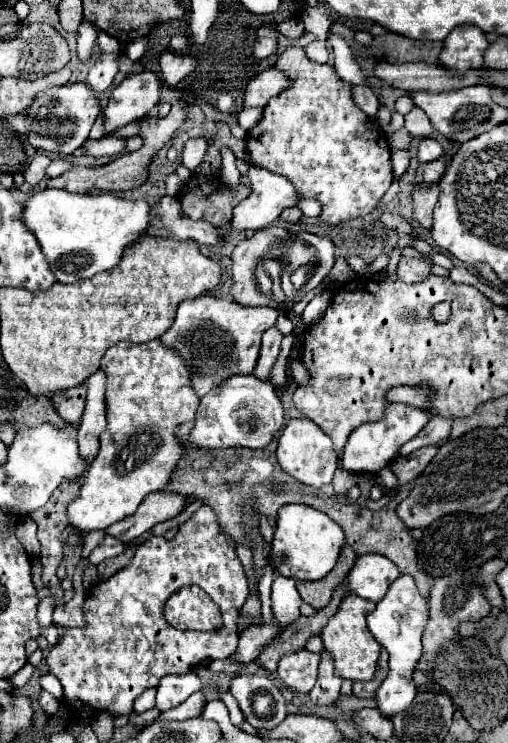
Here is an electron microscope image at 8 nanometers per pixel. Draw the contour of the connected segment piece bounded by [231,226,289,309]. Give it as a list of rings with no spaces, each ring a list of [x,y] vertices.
[[[265,228],[255,232],[251,238],[239,242],[233,250],[233,286],[231,294],[235,302],[244,306],[267,306],[281,309],[282,304],[272,297],[259,292],[257,280],[255,280],[255,268],[257,262],[267,256],[273,242],[279,242],[283,238],[289,238],[289,232],[285,228]]]

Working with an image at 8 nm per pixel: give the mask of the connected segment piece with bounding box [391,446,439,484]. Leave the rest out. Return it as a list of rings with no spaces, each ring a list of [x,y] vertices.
[[[427,446],[427,448],[417,450],[411,456],[397,456],[391,468],[393,468],[393,474],[399,478],[399,484],[407,484],[413,478],[417,478],[427,468],[427,464],[433,460],[437,450],[439,446]]]

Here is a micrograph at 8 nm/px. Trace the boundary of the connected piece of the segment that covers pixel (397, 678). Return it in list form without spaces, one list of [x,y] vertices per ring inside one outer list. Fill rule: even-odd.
[[[401,576],[399,580],[395,580],[391,584],[389,592],[385,594],[385,598],[367,616],[367,626],[369,626],[371,634],[389,654],[389,676],[385,678],[381,688],[377,690],[379,710],[387,718],[403,712],[413,702],[413,698],[417,694],[415,684],[413,684],[413,672],[415,672],[415,666],[423,654],[421,636],[423,636],[427,618],[429,618],[429,604],[419,594],[411,576]]]

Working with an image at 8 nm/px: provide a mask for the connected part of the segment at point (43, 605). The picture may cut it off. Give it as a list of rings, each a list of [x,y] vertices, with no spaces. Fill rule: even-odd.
[[[51,596],[46,597],[39,602],[39,624],[41,628],[47,628],[51,624],[51,612],[55,608],[55,601]]]

